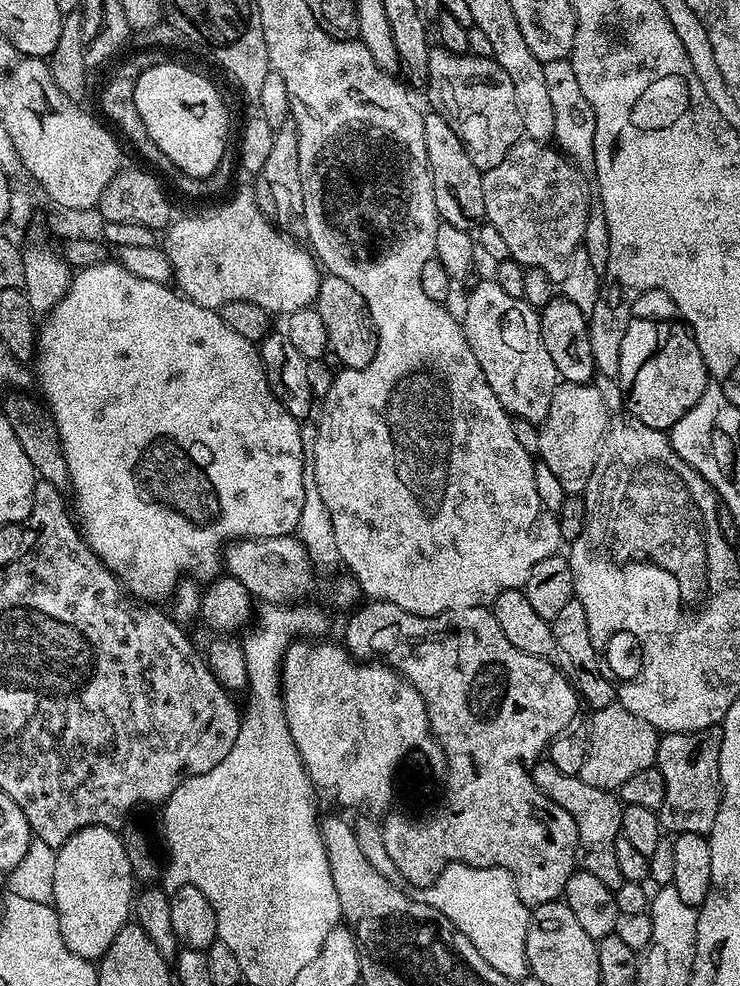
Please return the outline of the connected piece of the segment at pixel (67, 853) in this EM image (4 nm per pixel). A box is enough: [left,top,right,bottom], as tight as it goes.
[52,828,134,962]

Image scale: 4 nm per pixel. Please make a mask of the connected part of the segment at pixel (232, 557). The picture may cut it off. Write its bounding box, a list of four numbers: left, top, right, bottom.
[222,535,314,605]

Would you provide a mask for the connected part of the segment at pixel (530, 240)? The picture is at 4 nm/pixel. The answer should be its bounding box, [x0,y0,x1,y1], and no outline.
[482,138,588,282]

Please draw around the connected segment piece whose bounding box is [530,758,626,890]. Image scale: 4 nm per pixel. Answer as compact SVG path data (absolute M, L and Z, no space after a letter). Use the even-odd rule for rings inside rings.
M546 758L535 761L530 771L532 781L538 786L538 790L542 790L546 798L562 806L562 810L566 810L570 818L574 818L574 826L578 830L578 842L580 843L579 867L585 872L594 874L594 878L599 878L606 887L613 890L621 888L626 881L622 878L622 870L614 858L614 842L622 834L620 831L622 805L619 799L612 792L582 782L579 775L562 774L562 770L558 770L558 766L554 766Z

